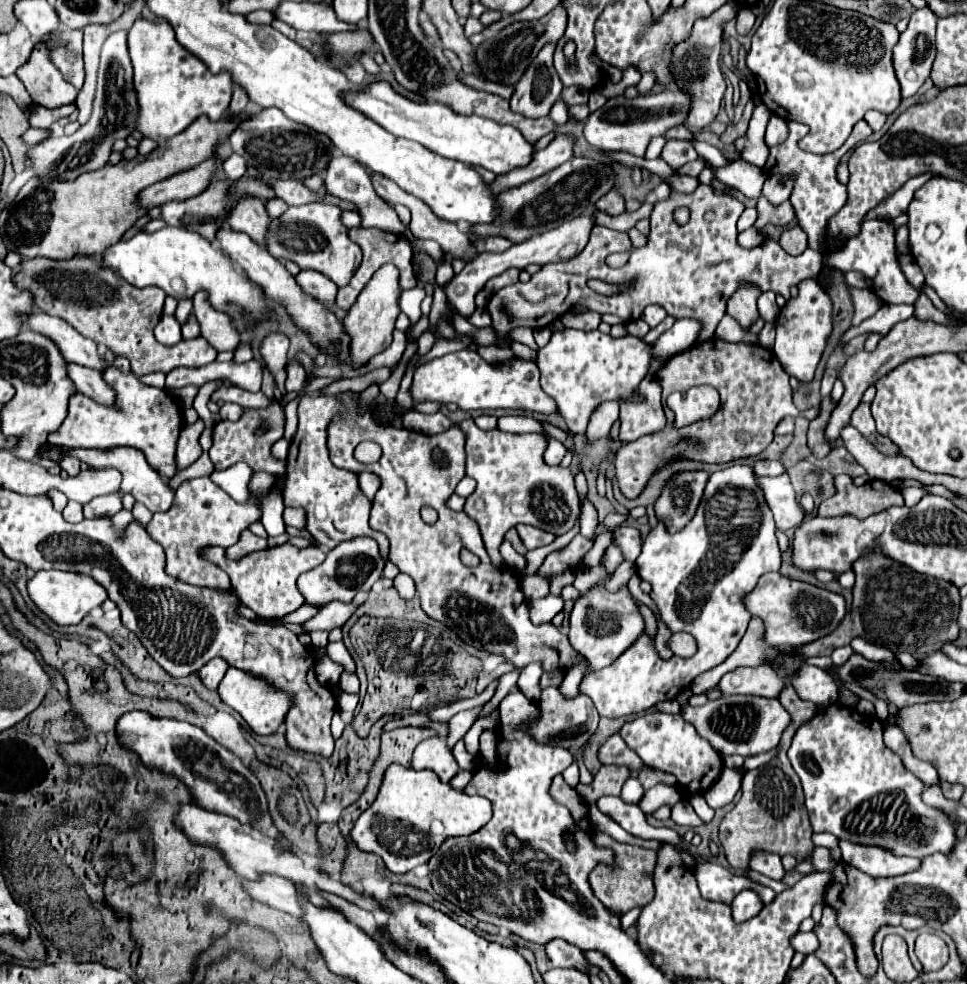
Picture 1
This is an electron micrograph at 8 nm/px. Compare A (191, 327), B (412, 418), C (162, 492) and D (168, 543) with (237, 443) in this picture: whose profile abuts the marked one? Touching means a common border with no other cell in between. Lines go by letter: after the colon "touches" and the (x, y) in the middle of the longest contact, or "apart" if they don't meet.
A: apart
B: apart
C: apart
D: touches (265, 472)

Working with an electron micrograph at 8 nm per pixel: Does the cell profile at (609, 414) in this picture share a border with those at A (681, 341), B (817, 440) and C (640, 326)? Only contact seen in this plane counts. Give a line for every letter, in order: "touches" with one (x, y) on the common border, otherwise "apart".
A: touches (594, 409)
B: apart
C: apart

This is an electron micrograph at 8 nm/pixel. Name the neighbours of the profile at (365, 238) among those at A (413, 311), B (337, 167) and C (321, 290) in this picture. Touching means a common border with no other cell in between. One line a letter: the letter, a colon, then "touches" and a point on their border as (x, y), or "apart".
A: touches (410, 287)
B: touches (382, 230)
C: touches (336, 295)

